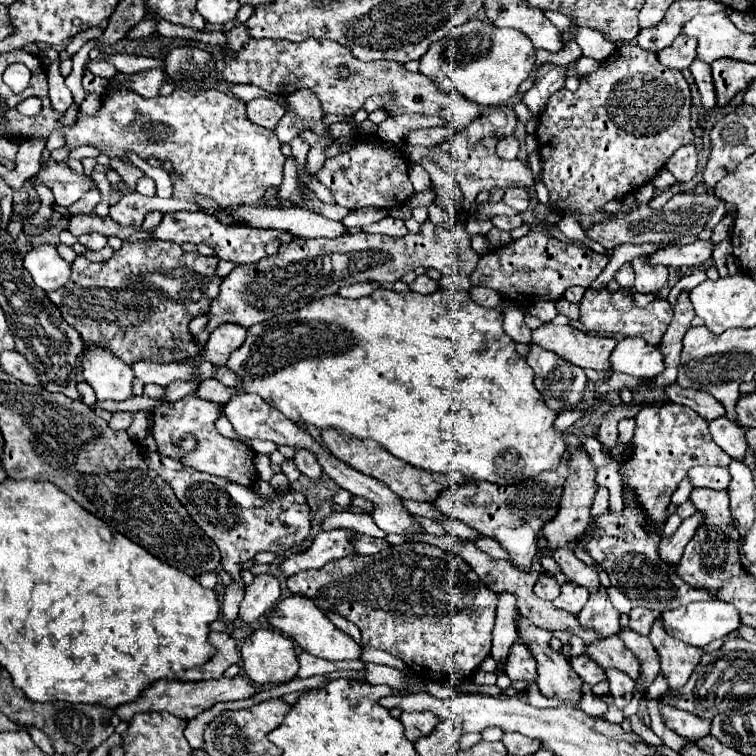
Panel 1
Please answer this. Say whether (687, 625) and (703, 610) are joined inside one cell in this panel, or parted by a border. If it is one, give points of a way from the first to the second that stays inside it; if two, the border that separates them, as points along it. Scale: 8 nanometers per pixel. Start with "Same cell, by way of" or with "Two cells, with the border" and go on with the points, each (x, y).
Same cell, by way of (695, 618)

